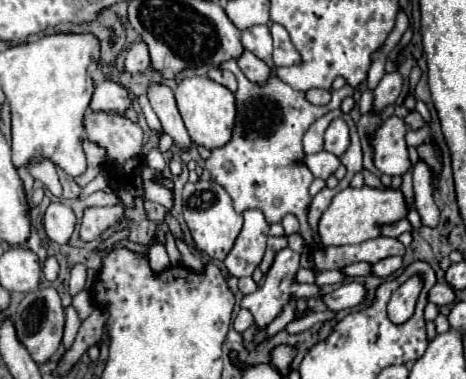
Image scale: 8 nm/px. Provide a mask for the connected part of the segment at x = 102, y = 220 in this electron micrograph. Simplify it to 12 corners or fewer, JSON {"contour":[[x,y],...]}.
{"contour":[[120,205],[88,207],[80,227],[82,241],[96,239],[118,223]]}

